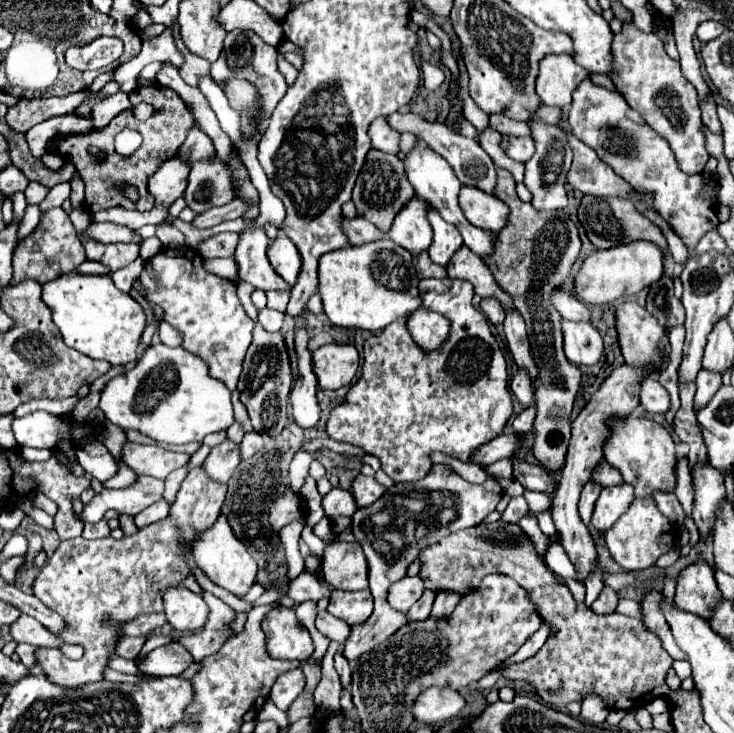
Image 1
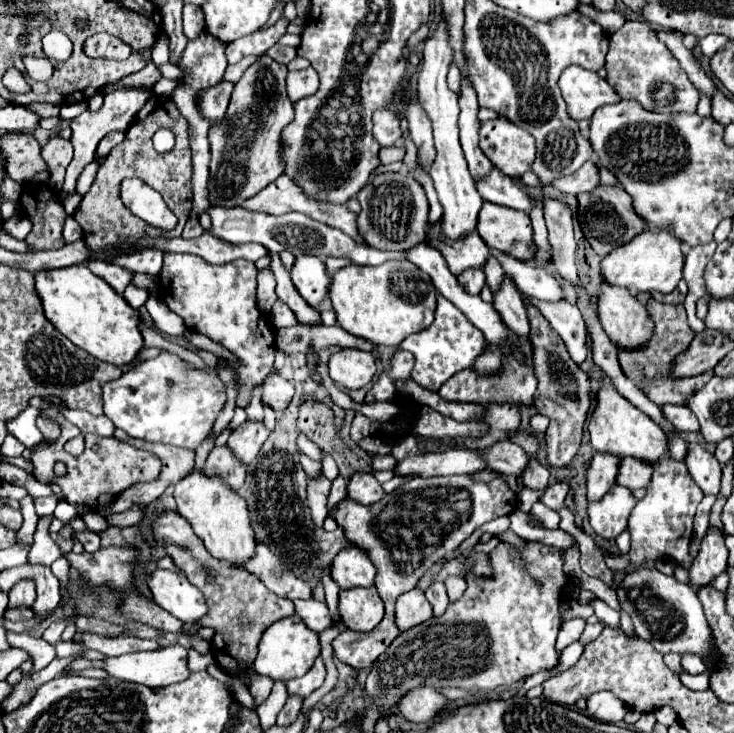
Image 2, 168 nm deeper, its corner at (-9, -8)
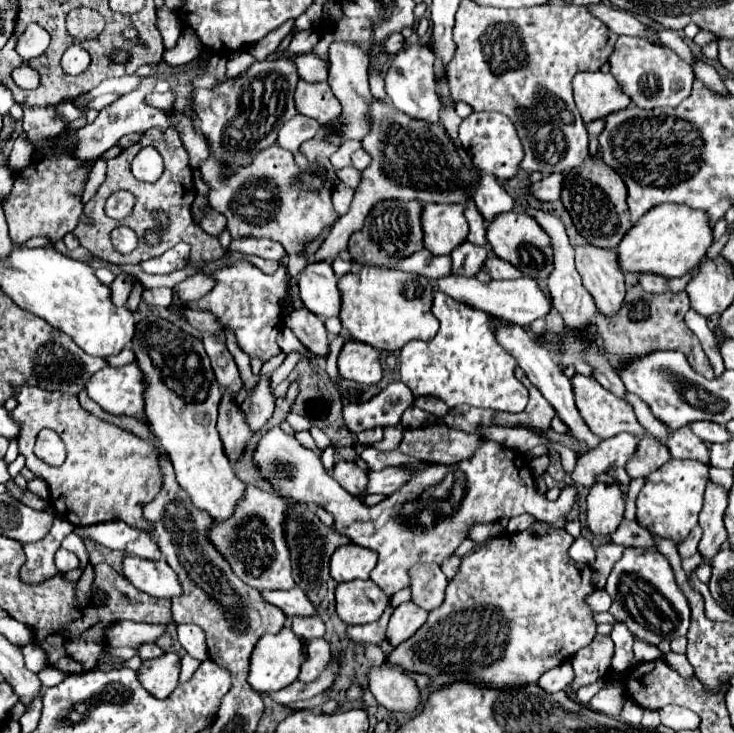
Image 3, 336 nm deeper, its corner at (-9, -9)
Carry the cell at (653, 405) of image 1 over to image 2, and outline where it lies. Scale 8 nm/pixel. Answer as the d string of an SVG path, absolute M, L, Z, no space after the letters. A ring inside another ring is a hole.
M665 404L663 414L667 414L667 420L679 432L699 432L701 430L697 416L689 408L683 408L683 406L677 406L677 404Z

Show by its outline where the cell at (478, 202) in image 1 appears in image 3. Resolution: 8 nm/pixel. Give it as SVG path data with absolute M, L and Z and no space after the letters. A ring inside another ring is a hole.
M501 213L501 217L495 217L495 221L487 223L487 241L493 247L493 253L499 259L505 259L513 263L521 273L535 277L535 279L547 279L547 275L553 269L553 251L551 251L551 241L547 233L539 227L537 221L533 221L525 213Z

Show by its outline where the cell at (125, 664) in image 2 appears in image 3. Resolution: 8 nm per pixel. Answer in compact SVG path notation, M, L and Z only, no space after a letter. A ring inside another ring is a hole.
M165 653L163 657L147 659L137 669L139 683L157 699L165 699L175 691L179 683L179 671L181 663L177 653Z

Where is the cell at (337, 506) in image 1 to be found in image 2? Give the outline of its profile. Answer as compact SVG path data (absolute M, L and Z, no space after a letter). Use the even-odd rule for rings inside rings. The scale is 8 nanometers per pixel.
M337 476L333 480L333 488L329 494L329 504L335 504L335 500L341 500L343 496L347 496L347 480L343 476Z

